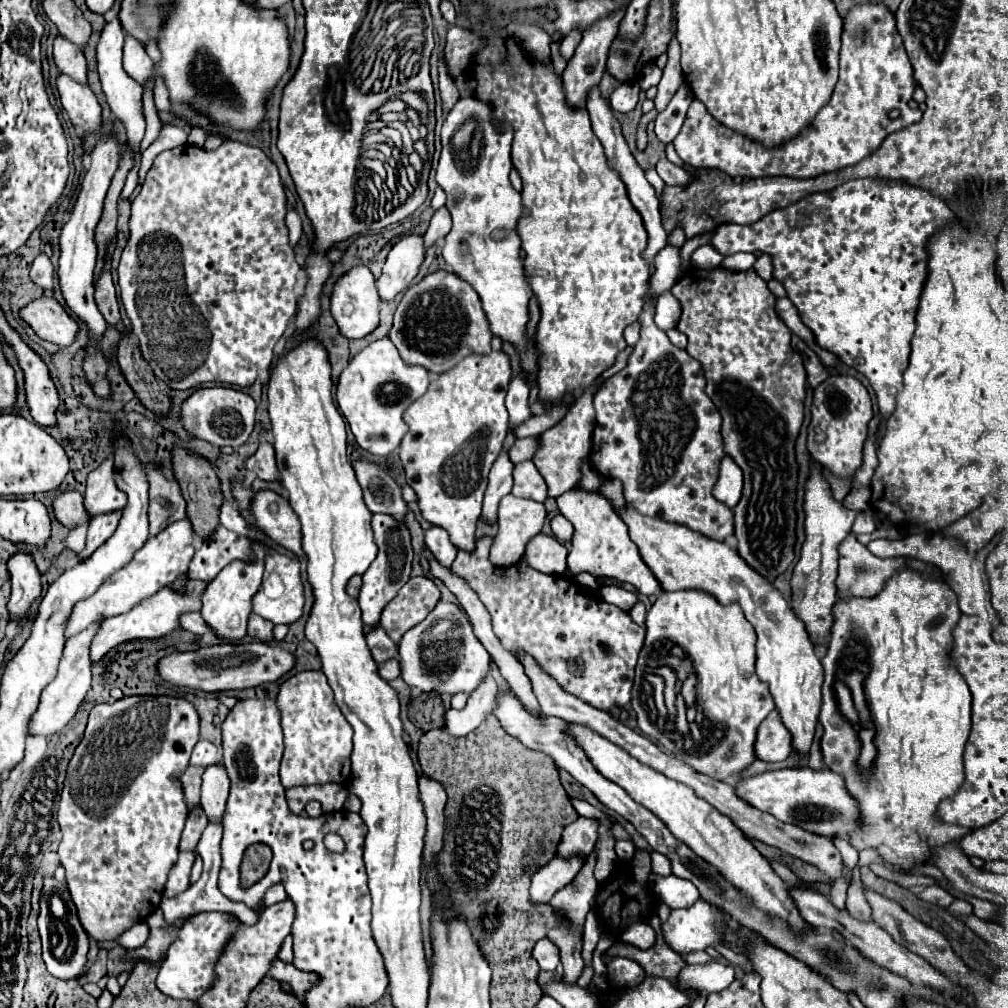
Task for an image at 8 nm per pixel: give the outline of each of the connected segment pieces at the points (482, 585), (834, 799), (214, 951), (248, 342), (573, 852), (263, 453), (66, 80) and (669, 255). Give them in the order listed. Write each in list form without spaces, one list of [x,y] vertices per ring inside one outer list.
[[[483,537],[473,553],[459,551],[451,569],[469,583],[487,607],[501,645],[513,655],[517,651],[533,655],[567,693],[593,707],[601,711],[625,707],[631,699],[645,629],[633,623],[619,607],[599,599],[597,593],[593,597],[583,595],[571,579],[539,573],[525,561],[507,569],[491,565],[487,559],[491,543],[491,537]]]
[[[809,767],[803,769],[779,769],[765,771],[753,777],[743,777],[735,783],[735,793],[739,799],[747,801],[751,807],[771,813],[777,821],[793,823],[815,835],[841,835],[845,837],[859,825],[859,805],[847,793],[843,779],[829,771],[813,771]]]
[[[201,913],[191,917],[181,929],[171,945],[167,959],[163,961],[159,975],[157,975],[157,989],[173,999],[191,999],[195,1001],[201,997],[211,981],[215,971],[215,961],[219,959],[223,945],[233,937],[233,931],[237,929],[237,921],[231,919],[231,913]]]
[[[223,141],[221,147],[213,151],[205,151],[195,145],[183,145],[157,155],[153,167],[147,173],[145,183],[141,185],[139,195],[131,203],[131,237],[121,255],[119,263],[119,287],[121,301],[125,305],[127,317],[131,319],[133,333],[139,339],[141,353],[149,361],[157,379],[161,379],[171,389],[193,389],[205,383],[235,383],[239,387],[249,387],[255,383],[261,371],[267,371],[273,361],[273,347],[281,339],[287,329],[287,321],[297,311],[297,295],[295,283],[297,273],[301,271],[295,261],[293,247],[289,245],[289,233],[285,227],[285,191],[279,179],[279,171],[275,163],[257,147],[243,145],[239,141]]]
[[[579,817],[575,823],[563,829],[559,841],[559,857],[583,857],[583,863],[589,859],[595,839],[597,839],[597,821]]]
[[[261,431],[259,433],[259,449],[255,453],[255,461],[245,461],[245,467],[249,471],[255,471],[259,479],[271,483],[271,481],[279,481],[279,471],[277,471],[277,465],[275,465],[275,453],[273,453],[273,447],[269,445],[267,441],[267,431]]]
[[[61,73],[57,77],[57,91],[61,95],[63,109],[69,113],[75,125],[87,131],[93,131],[99,127],[101,107],[97,103],[97,97],[87,85],[79,85],[77,81],[71,81],[71,77],[65,77]]]
[[[667,245],[661,249],[655,257],[655,273],[649,281],[649,287],[653,291],[653,297],[657,299],[663,291],[671,289],[677,281],[677,275],[681,271],[681,259],[679,259],[679,249]]]

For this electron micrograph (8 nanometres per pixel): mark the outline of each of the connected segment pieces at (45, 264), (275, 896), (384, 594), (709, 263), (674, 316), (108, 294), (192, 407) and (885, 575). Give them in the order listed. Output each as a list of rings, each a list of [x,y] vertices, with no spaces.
[[[45,253],[37,255],[37,259],[31,265],[31,281],[43,289],[53,287],[53,265]]]
[[[271,887],[271,889],[265,893],[261,905],[263,905],[263,907],[269,907],[269,905],[275,905],[275,903],[285,901],[285,899],[287,899],[287,893],[285,893],[283,887]]]
[[[377,513],[373,515],[373,531],[375,531],[375,543],[379,547],[379,555],[373,561],[373,565],[365,571],[363,575],[363,587],[359,593],[359,607],[361,607],[361,617],[365,623],[365,631],[379,625],[379,617],[387,605],[387,601],[395,599],[399,589],[409,581],[411,575],[411,561],[413,561],[413,547],[411,547],[411,533],[405,523]]]
[[[703,245],[703,247],[695,249],[695,253],[691,257],[691,263],[701,269],[715,269],[715,267],[719,267],[721,261],[723,261],[723,255],[717,253],[711,245]]]
[[[671,291],[663,293],[663,297],[659,297],[657,301],[657,311],[655,311],[655,323],[659,329],[673,329],[677,325],[681,317],[681,305],[679,301],[673,297]]]
[[[107,259],[107,265],[103,269],[103,275],[101,275],[99,283],[95,285],[95,301],[97,301],[97,307],[103,313],[105,321],[111,327],[115,327],[121,321],[121,315],[119,315],[119,303],[117,303],[115,287],[113,287],[111,273],[109,273],[109,259]]]
[[[205,387],[195,391],[181,407],[181,423],[185,425],[185,429],[189,433],[193,433],[195,437],[209,441],[211,445],[217,447],[241,447],[253,427],[255,427],[255,401],[243,393],[243,391],[235,391],[235,389],[227,389],[227,387]]]
[[[849,535],[839,543],[839,569],[837,569],[837,579],[835,585],[839,589],[837,597],[839,599],[851,599],[851,597],[875,597],[885,583],[895,575],[897,571],[907,569],[907,559],[905,557],[895,557],[895,559],[881,559],[875,557],[865,545],[861,545],[855,535]]]

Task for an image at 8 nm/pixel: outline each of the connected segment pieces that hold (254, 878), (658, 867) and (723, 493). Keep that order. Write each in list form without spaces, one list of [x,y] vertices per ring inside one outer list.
[[[257,843],[257,845],[247,847],[243,863],[241,863],[243,885],[249,887],[249,885],[257,883],[259,877],[263,877],[267,873],[269,863],[271,863],[271,849],[267,845]]]
[[[651,851],[651,867],[653,867],[653,873],[657,873],[657,875],[671,875],[669,859],[661,853]]]
[[[725,455],[719,463],[719,477],[717,477],[713,495],[717,497],[717,501],[733,509],[741,499],[741,489],[743,489],[743,473],[737,467],[737,463]]]

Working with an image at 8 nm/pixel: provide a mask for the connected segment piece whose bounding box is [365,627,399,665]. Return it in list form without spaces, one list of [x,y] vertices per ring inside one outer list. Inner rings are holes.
[[[375,627],[367,633],[367,645],[371,649],[371,655],[373,659],[383,665],[387,659],[395,659],[399,653],[397,653],[397,645],[387,637],[387,633],[381,629],[381,627]]]

